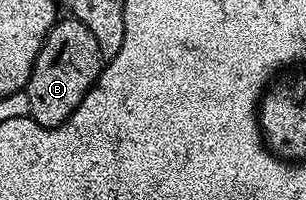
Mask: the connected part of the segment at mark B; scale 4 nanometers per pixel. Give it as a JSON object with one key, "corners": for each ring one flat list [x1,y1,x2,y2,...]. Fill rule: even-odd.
{"corners":[[71,16,61,17,50,28,47,38,32,65,26,92,30,96,28,117,40,126,60,126,82,104,86,92,98,80,102,59,98,52,98,40,82,20]]}

